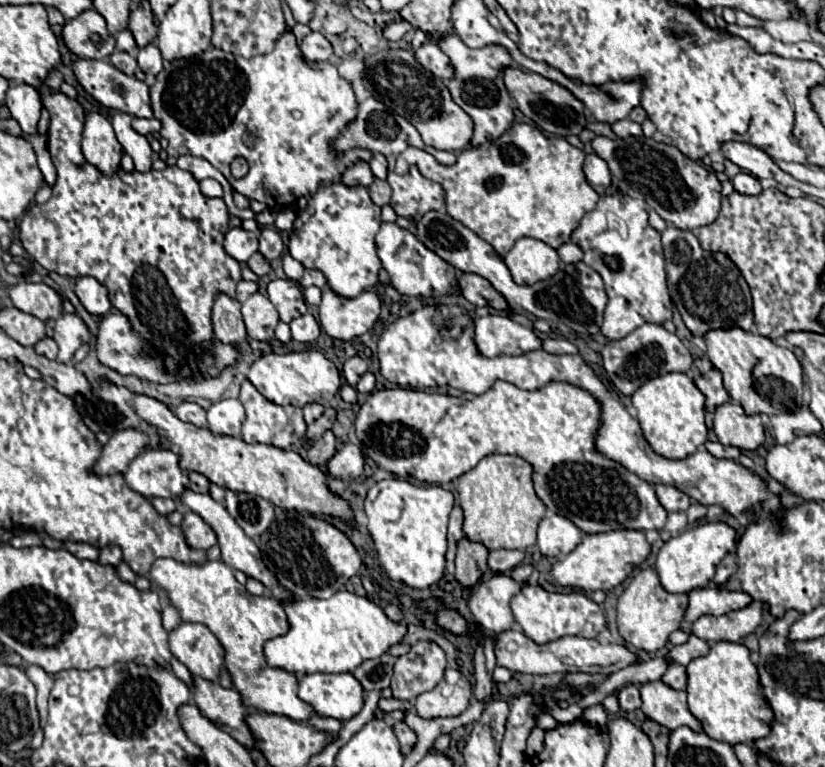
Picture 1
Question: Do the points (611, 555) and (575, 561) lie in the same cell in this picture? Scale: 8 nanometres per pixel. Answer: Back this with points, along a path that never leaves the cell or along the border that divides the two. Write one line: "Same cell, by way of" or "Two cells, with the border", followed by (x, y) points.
Same cell, by way of (593, 553)

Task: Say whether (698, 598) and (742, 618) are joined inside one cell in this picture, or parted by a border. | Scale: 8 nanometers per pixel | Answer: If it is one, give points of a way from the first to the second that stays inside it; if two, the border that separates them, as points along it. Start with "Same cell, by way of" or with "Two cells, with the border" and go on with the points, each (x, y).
Two cells, with the border (693, 623), (703, 615), (719, 616), (736, 611), (752, 603), (752, 600)

